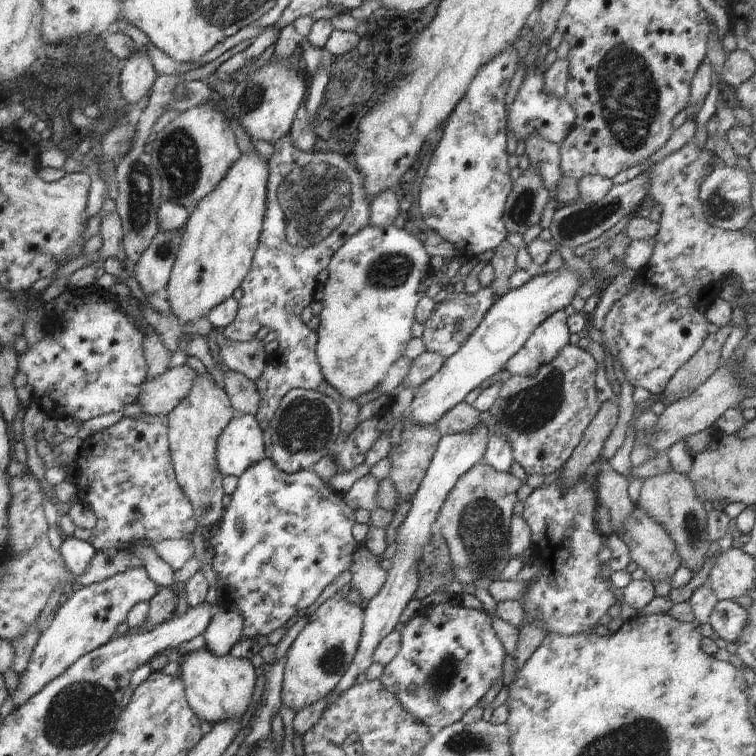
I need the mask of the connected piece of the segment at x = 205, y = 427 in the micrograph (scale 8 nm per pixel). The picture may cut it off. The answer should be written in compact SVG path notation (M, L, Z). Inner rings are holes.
M197 374L188 396L167 414L166 420L167 437L178 484L193 506L195 521L204 528L206 534L217 527L225 511L222 503L225 495L222 488L224 476L216 464L216 447L218 437L234 418L234 408L228 395L222 387L215 385L216 375L210 375L206 379L203 378L205 375Z

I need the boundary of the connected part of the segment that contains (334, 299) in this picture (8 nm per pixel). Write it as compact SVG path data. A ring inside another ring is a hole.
M368 226L348 238L330 259L316 356L326 382L344 399L358 401L377 389L390 366L405 357L416 305L433 283L430 256L423 246L405 228Z

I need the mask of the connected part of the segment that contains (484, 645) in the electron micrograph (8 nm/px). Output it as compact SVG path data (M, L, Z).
M457 599L438 605L420 607L418 614L399 632L401 647L398 654L384 667L379 681L402 703L404 710L411 712L422 724L436 734L444 727L460 721L464 713L496 684L503 676L506 656L502 642L496 636L491 618L484 610L463 606Z

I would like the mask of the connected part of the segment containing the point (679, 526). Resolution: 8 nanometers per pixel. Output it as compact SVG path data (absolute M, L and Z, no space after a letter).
M670 471L646 478L636 506L670 535L681 558L681 565L686 566L692 574L698 574L709 558L711 541L706 534L707 511L686 474Z

